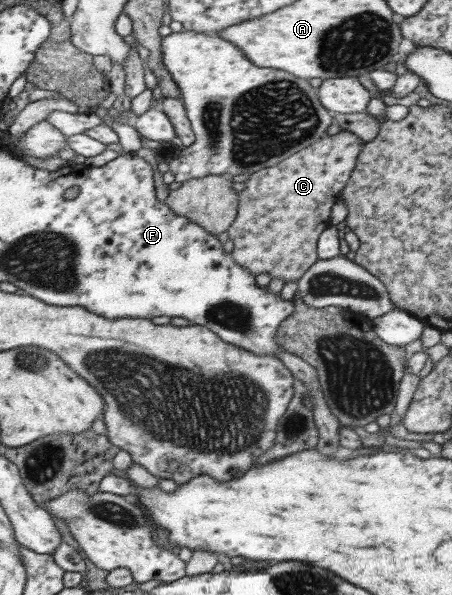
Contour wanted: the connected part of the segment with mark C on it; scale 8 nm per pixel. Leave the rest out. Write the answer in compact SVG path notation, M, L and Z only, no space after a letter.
M340 130L334 135L325 135L272 167L248 174L248 178L243 182L244 189L237 193L236 219L226 230L227 239L232 241L230 256L234 263L253 275L268 273L271 279L280 277L283 283L297 281L308 267L317 261L318 236L330 225L331 208L348 182L363 143L357 135Z

